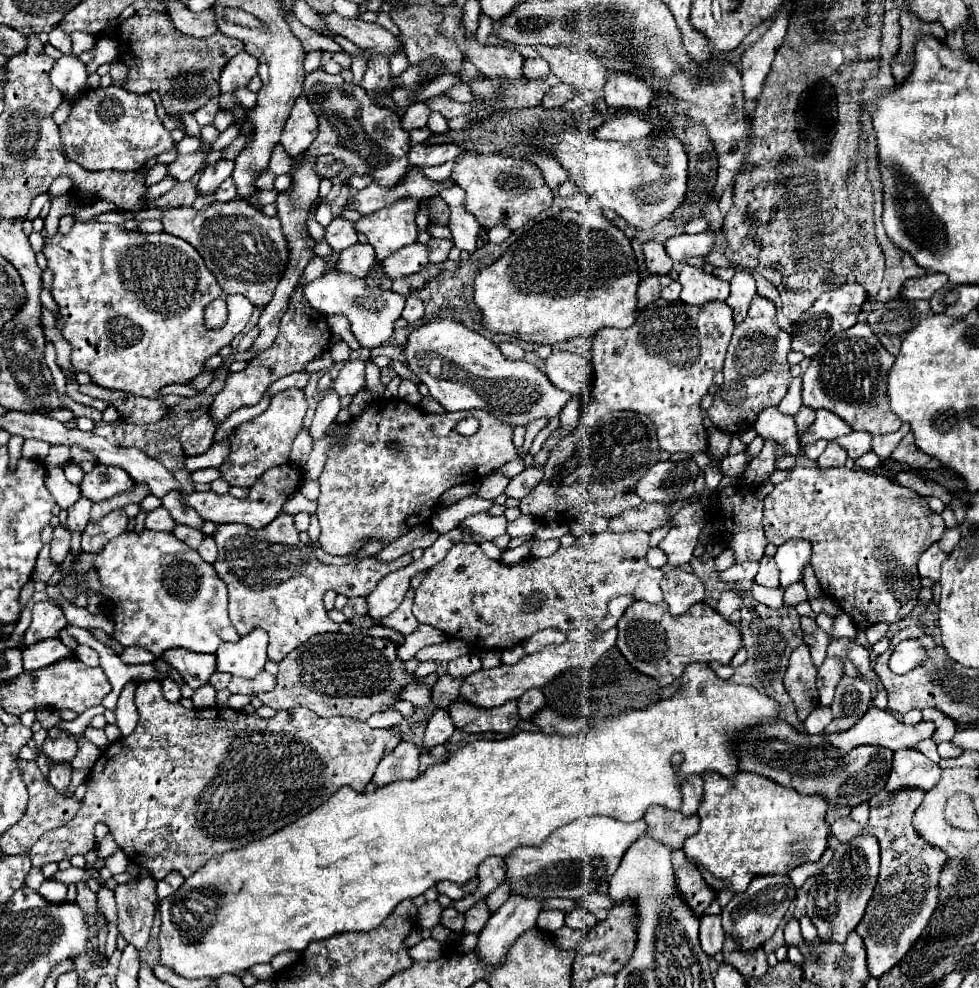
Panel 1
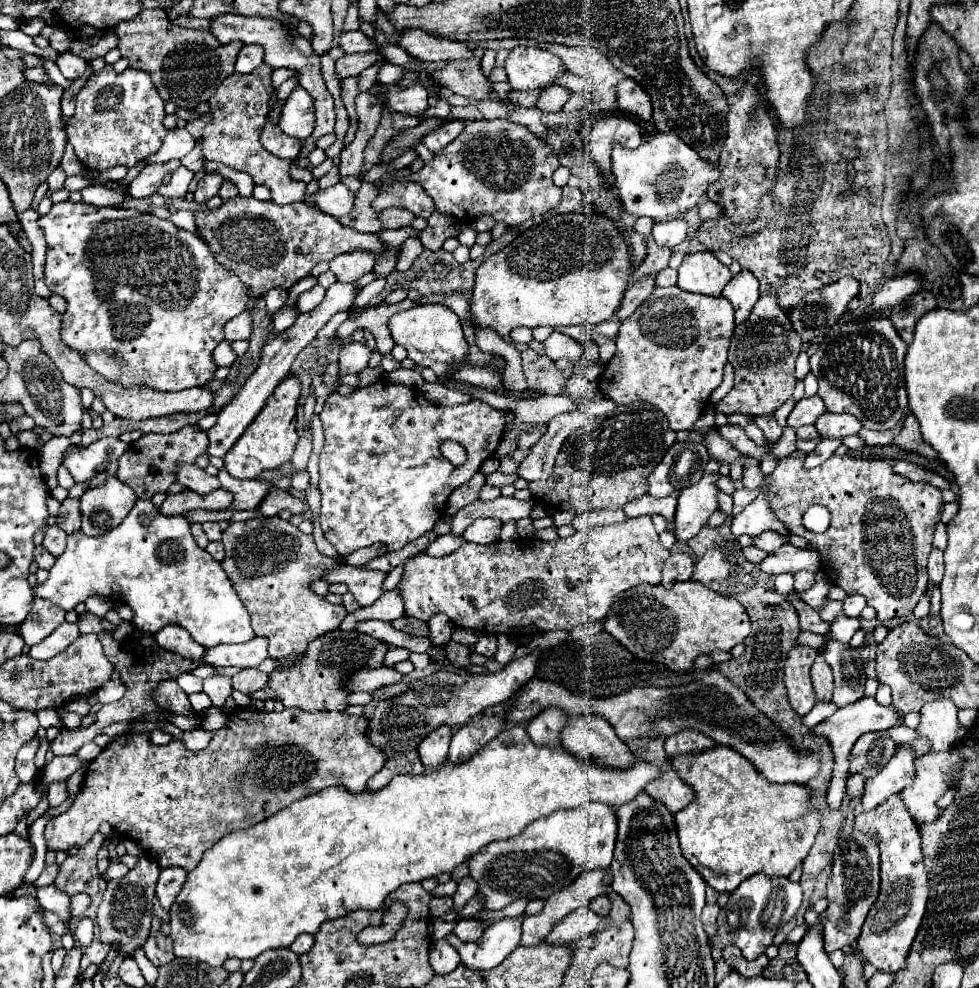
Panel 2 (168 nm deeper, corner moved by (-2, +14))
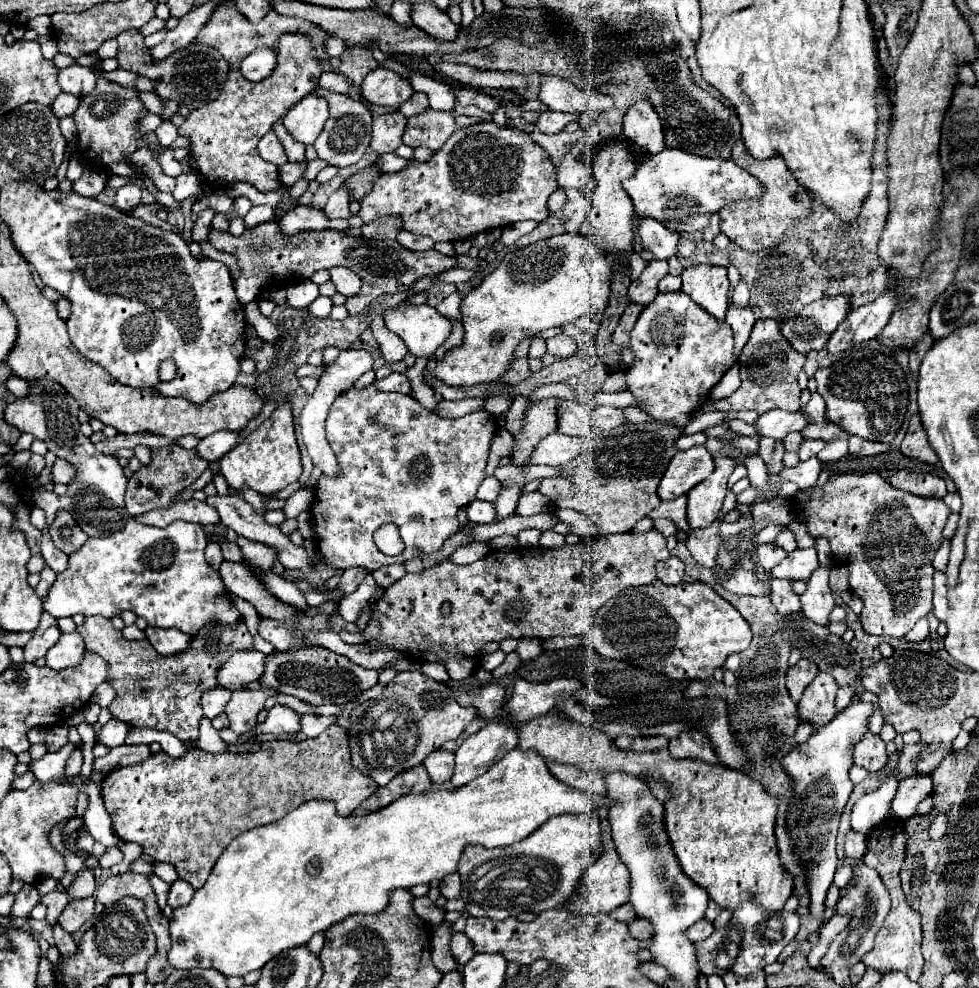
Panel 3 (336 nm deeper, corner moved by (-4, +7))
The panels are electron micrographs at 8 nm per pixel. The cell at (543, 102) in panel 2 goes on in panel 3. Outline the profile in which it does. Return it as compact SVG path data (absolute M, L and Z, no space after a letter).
M544 110L540 112L540 118L536 122L536 128L540 132L546 132L546 134L554 134L554 132L560 132L568 122L572 120L578 120L578 116L574 112L554 112L554 110Z

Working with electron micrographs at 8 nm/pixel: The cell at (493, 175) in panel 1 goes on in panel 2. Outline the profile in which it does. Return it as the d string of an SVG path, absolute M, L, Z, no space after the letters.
M482 119L466 123L456 141L434 153L434 159L420 171L406 167L396 173L394 179L418 183L434 199L434 209L438 213L456 217L460 223L490 215L506 225L518 225L560 203L562 191L552 183L552 175L558 167L560 161L554 149L548 147L546 141L534 137L524 125L508 119Z

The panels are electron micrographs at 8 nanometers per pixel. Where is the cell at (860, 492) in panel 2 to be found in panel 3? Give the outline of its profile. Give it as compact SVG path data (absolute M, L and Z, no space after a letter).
M878 472L864 474L836 474L830 476L822 488L806 490L806 500L800 500L794 508L796 514L804 514L804 524L812 538L826 538L834 560L844 562L848 568L850 592L858 594L864 602L860 616L862 628L868 634L878 636L906 636L914 624L924 618L932 608L932 556L942 544L942 528L948 520L950 508L938 498L920 498L888 484Z

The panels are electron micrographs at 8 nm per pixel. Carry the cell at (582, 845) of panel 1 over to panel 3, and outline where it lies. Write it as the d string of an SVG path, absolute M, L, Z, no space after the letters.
M562 814L544 822L532 836L506 848L486 850L468 846L462 852L458 872L464 880L462 900L476 918L506 920L520 912L540 914L560 908L576 890L584 872L600 858L604 850L600 816Z

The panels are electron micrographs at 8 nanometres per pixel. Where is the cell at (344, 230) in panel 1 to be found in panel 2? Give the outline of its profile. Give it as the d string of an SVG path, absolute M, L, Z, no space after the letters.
M362 181L360 195L354 201L354 209L348 215L344 215L342 219L338 219L338 221L342 225L346 225L346 227L352 227L352 229L364 231L364 233L384 231L386 227L378 221L378 213L370 207L374 197L376 197L376 185Z

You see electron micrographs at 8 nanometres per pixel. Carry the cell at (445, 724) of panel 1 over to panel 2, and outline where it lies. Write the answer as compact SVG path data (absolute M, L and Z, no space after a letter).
M448 725L434 729L418 747L420 761L426 769L436 769L438 765L446 763L448 759L448 745L450 745L452 729Z

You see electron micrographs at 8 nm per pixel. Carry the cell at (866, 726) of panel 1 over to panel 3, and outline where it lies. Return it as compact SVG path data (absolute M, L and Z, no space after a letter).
M856 702L846 710L836 714L828 724L820 726L804 744L794 746L786 758L784 768L794 778L794 800L788 808L788 826L796 844L796 852L802 862L808 864L808 888L810 888L810 912L820 918L824 912L826 890L832 884L836 872L836 830L840 822L840 814L848 802L848 796L854 788L848 778L848 770L852 768L852 752L854 746L868 732L870 716L874 714L874 704Z

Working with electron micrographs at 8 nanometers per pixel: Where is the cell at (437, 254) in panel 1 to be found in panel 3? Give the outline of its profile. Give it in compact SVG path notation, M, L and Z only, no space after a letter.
M400 232L398 242L408 248L408 250L432 250L434 248L434 240L430 236L418 236L414 232Z

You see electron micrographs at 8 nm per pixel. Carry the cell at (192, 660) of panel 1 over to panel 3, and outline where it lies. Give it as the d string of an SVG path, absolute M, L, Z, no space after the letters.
M146 628L144 632L146 632L146 638L150 640L150 644L164 656L186 652L192 644L192 636L188 636L176 628L168 628L168 630Z

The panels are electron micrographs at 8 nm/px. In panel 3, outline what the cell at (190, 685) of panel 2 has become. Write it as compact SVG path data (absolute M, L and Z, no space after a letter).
M216 686L214 690L206 690L202 694L202 708L204 708L204 716L208 716L210 720L214 716L218 716L220 712L224 712L228 700L230 700L230 690L222 688L222 686Z

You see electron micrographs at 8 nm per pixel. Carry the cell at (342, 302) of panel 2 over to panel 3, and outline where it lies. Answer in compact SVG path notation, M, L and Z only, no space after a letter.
M214 432L212 436L200 440L196 452L208 462L216 462L238 444L238 436L238 432Z

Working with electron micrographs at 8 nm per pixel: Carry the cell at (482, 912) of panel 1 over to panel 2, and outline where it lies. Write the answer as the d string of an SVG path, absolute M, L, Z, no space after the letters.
M460 919L454 927L454 935L460 939L460 941L476 941L482 937L482 927L480 927L480 921L476 919Z

